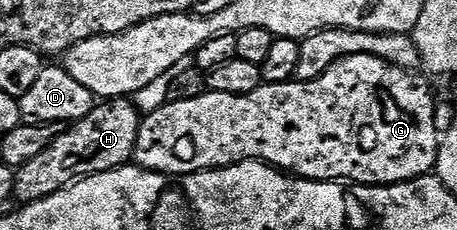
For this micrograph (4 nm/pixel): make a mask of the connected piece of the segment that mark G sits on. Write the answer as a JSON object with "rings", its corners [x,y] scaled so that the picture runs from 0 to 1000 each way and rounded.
{"rings":[[[777,235],[742,252],[705,330],[676,357],[589,357],[547,400],[538,417],[512,417],[495,400],[457,391],[442,417],[425,417],[425,435],[368,439],[359,461],[333,491],[313,500],[302,609],[298,613],[295,717],[333,739],[341,757],[429,757],[438,739],[486,739],[495,722],[516,722],[536,696],[558,696],[602,722],[615,748],[628,748],[652,774],[678,774],[685,791],[733,791],[759,783],[770,800],[799,809],[856,809],[869,791],[902,791],[910,774],[943,761],[954,735],[954,670],[963,652],[965,570],[954,570],[954,426],[917,317],[882,304],[827,243]]]}

